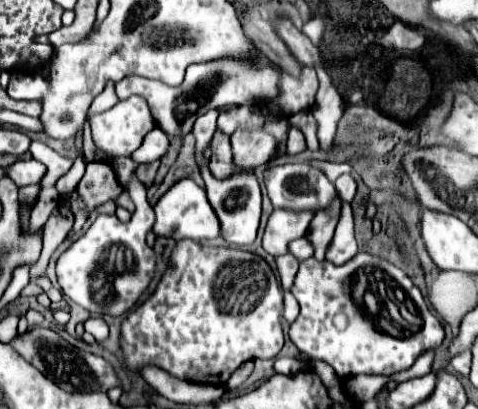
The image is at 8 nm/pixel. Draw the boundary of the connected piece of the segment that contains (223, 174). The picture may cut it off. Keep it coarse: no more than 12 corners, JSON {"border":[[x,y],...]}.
{"border":[[213,135],[213,159],[209,169],[217,179],[249,171],[233,165],[229,137]]}

